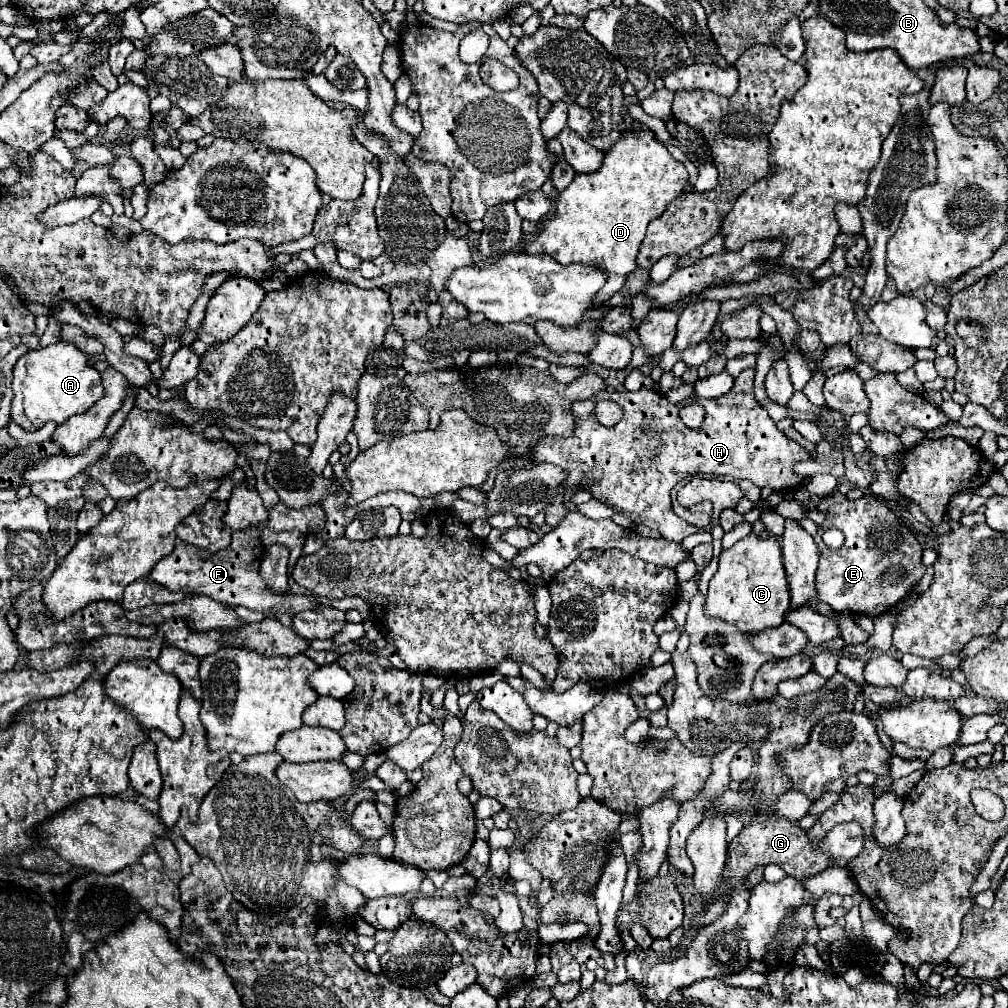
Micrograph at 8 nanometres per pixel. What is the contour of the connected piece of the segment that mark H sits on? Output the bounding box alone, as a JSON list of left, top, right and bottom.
[533,369,809,541]

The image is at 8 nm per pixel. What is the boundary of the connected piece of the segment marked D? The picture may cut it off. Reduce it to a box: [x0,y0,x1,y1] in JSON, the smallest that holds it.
[523,125,687,305]

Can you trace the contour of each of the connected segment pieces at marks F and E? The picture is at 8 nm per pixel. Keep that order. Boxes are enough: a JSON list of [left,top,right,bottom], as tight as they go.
[[149,529,317,613],[813,491,925,617]]

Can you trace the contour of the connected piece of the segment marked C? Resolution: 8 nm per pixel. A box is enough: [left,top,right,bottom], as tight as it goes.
[705,533,789,631]

